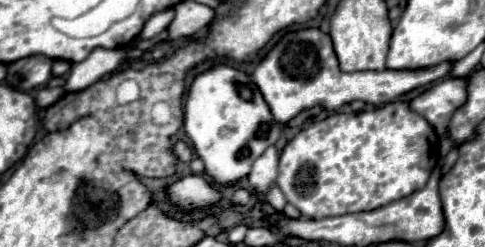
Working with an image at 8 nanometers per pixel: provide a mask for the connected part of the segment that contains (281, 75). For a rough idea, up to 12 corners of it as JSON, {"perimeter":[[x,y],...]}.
{"perimeter":[[320,28],[290,30],[256,66],[276,122],[382,106],[450,74],[342,72]]}

